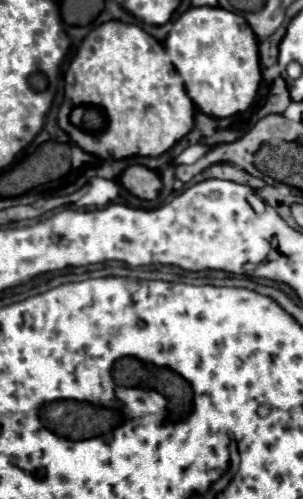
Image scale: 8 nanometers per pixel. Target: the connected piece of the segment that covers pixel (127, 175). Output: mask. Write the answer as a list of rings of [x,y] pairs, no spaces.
[[[141,164],[137,166],[129,166],[123,176],[121,176],[121,184],[135,196],[143,198],[143,200],[155,200],[159,196],[161,190],[161,178],[155,170],[149,170]]]

